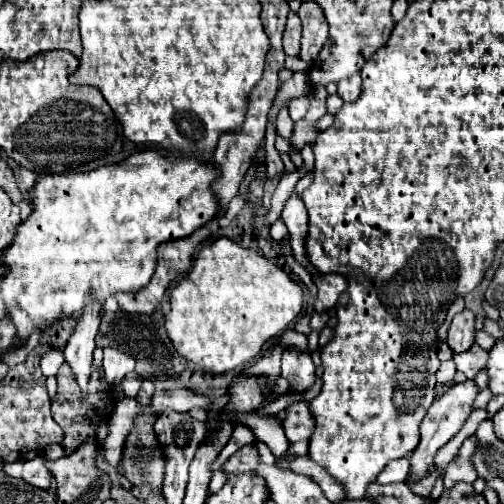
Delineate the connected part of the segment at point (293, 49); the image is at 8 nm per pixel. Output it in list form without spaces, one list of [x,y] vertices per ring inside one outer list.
[[[290,13],[288,25],[284,31],[284,53],[290,57],[298,57],[300,53],[300,29],[302,29],[300,17],[296,13]]]

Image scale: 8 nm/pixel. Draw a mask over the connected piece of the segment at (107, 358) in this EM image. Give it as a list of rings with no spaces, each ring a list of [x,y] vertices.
[[[104,349],[104,377],[108,385],[120,385],[134,371],[134,357],[118,349]]]

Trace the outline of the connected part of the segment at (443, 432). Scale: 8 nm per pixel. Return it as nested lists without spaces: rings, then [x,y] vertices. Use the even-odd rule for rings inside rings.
[[[464,381],[464,383],[454,385],[446,395],[442,395],[442,399],[436,399],[436,401],[430,405],[430,409],[428,409],[428,413],[426,413],[422,425],[420,425],[420,435],[422,435],[420,445],[418,445],[416,451],[410,455],[410,473],[408,473],[408,481],[406,481],[408,487],[420,483],[420,481],[432,471],[432,467],[434,467],[434,457],[436,457],[438,449],[444,447],[444,445],[460,431],[460,427],[464,425],[464,421],[466,421],[468,415],[472,413],[472,403],[474,403],[474,399],[476,399],[478,393],[480,393],[480,389],[476,387],[474,381]]]

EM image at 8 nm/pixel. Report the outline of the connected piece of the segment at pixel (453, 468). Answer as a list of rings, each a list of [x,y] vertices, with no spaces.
[[[470,435],[460,451],[458,451],[458,459],[454,459],[444,473],[444,489],[452,489],[456,483],[474,483],[476,481],[476,471],[470,467],[470,453],[476,447],[476,437]]]

